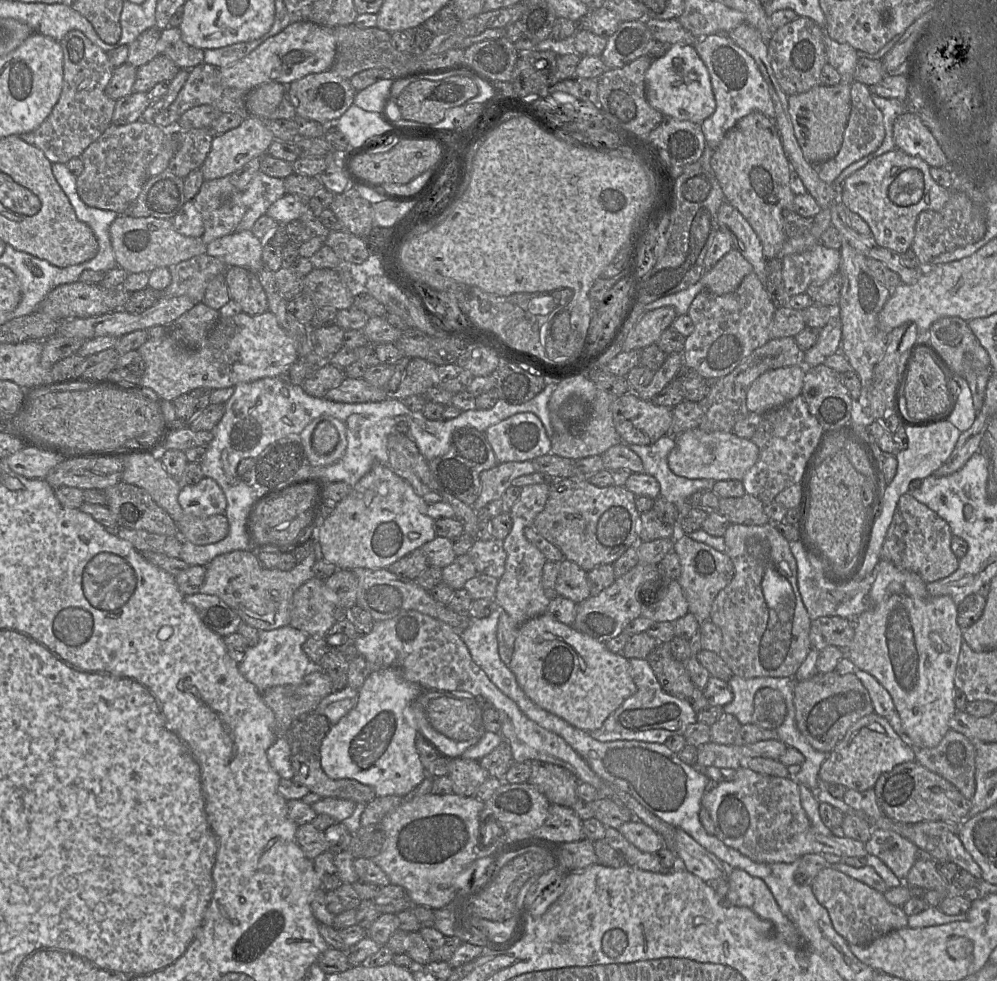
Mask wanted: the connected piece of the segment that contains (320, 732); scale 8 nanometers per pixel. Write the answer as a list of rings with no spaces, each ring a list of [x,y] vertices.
[[[313,712],[297,720],[288,730],[285,737],[290,745],[290,762],[293,768],[292,780],[307,787],[310,792],[318,794],[322,799],[347,799],[356,804],[367,805],[376,798],[374,789],[371,786],[352,779],[331,779],[322,769],[320,749],[322,741],[331,726],[324,714]]]

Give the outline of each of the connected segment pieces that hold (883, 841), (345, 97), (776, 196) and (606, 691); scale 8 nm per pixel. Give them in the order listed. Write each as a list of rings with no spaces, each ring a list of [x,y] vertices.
[[[874,828],[865,849],[884,862],[897,878],[904,881],[909,870],[919,857],[919,848],[902,835]]]
[[[329,69],[308,74],[287,86],[287,95],[295,107],[296,116],[333,126],[336,126],[336,120],[353,104],[356,93],[349,79],[342,78]]]
[[[753,111],[740,119],[713,150],[710,165],[722,188],[725,201],[742,214],[759,237],[764,257],[776,258],[787,239],[783,227],[783,211],[793,211],[795,195],[789,183],[791,165],[783,149],[774,120],[758,111]]]
[[[548,613],[519,625],[508,668],[514,674],[519,687],[535,705],[588,733],[599,729],[612,712],[636,693],[628,659],[621,653],[610,652],[605,643],[559,622]]]

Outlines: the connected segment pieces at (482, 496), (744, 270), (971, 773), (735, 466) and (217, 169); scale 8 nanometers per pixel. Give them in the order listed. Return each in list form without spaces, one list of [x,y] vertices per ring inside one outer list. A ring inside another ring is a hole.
[[[532,461],[498,463],[495,467],[482,472],[481,492],[472,506],[473,509],[477,512],[488,503],[502,499],[514,479],[534,472]]]
[[[733,248],[711,269],[704,271],[699,281],[704,289],[716,295],[725,295],[737,289],[743,278],[752,271],[751,264]]]
[[[950,729],[936,747],[911,744],[915,761],[951,782],[971,801],[975,790],[975,748],[972,742]]]
[[[693,428],[675,437],[675,447],[668,455],[672,472],[688,479],[712,479],[714,481],[742,480],[746,472],[756,463],[759,449],[751,440],[732,432],[705,432]]]
[[[248,116],[238,127],[223,134],[214,135],[210,152],[201,167],[204,180],[231,176],[252,159],[267,154],[274,139],[274,135],[265,125],[265,121],[255,116]]]

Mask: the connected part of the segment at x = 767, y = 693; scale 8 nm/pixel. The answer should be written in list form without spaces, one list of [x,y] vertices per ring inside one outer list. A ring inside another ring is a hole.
[[[765,687],[754,696],[751,723],[764,729],[777,729],[785,719],[787,707],[780,691]]]

